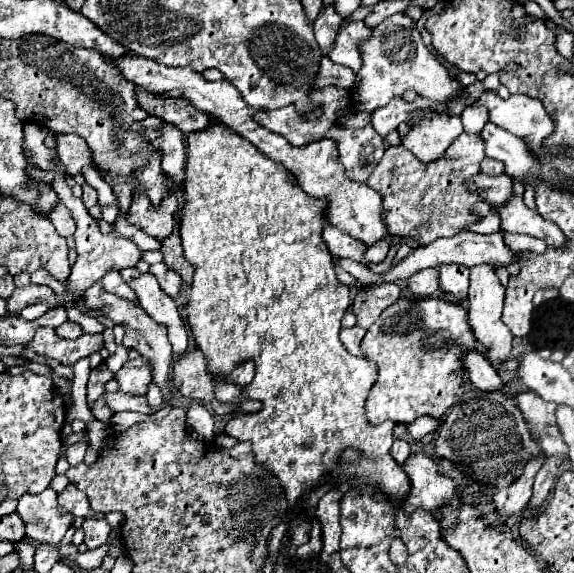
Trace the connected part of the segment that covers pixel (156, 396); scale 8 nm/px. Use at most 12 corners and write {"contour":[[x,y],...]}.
{"contour":[[156,383],[150,385],[146,399],[152,409],[162,403],[162,391]]}

